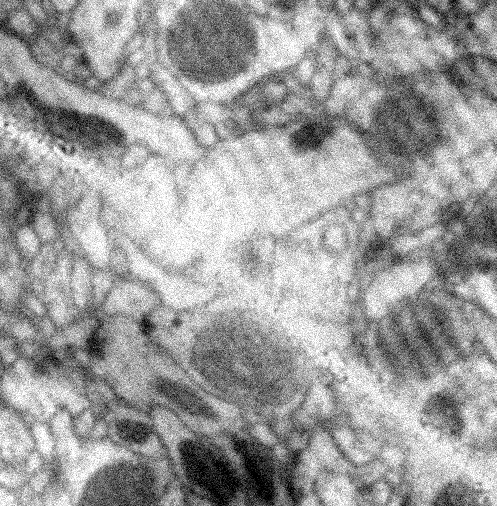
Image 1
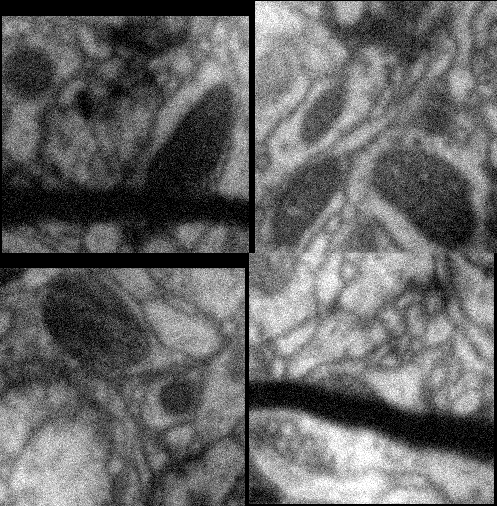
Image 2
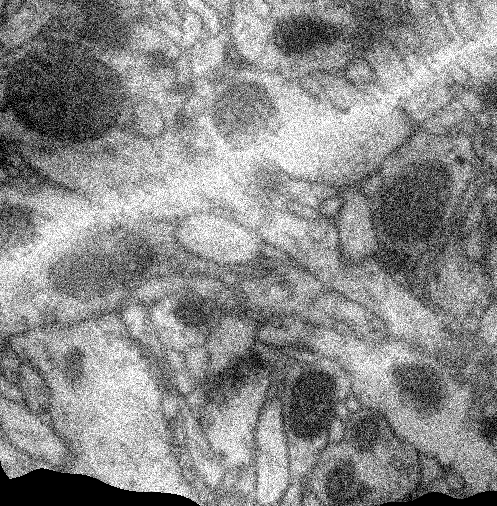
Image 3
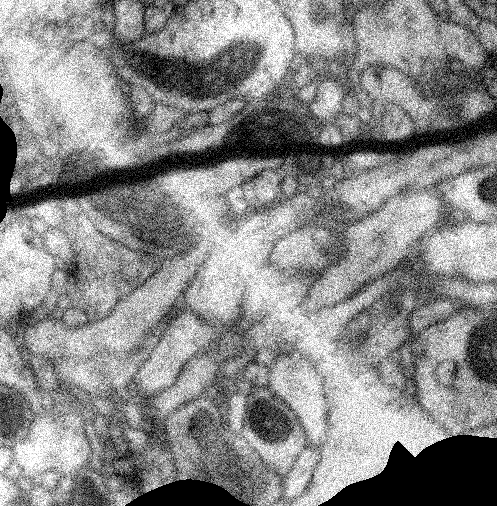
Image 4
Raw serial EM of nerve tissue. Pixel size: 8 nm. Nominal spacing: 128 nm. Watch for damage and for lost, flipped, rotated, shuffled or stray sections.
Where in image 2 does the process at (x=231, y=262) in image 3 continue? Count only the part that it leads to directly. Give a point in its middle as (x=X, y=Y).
(x=192, y=336)

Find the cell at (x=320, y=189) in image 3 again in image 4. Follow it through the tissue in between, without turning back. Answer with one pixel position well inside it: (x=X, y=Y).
(x=264, y=191)

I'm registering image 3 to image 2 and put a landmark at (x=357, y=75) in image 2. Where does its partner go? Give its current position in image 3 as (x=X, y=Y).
(x=379, y=274)

